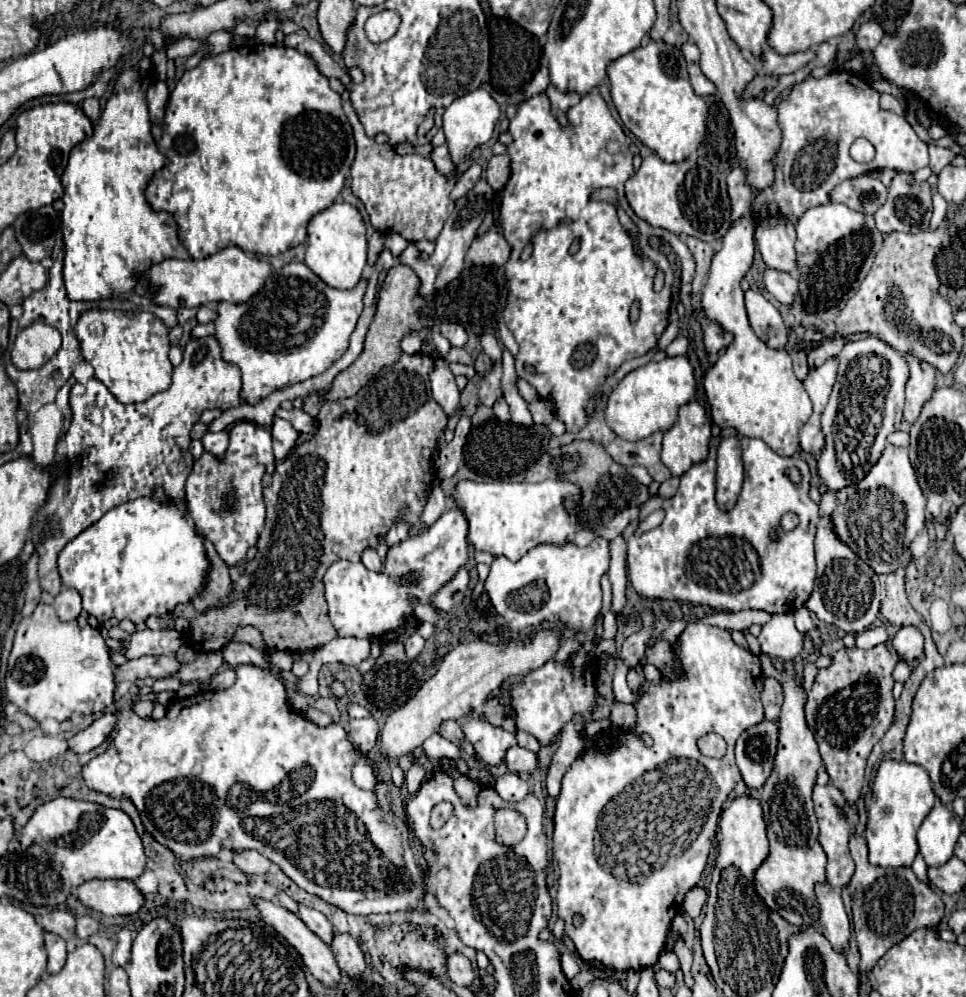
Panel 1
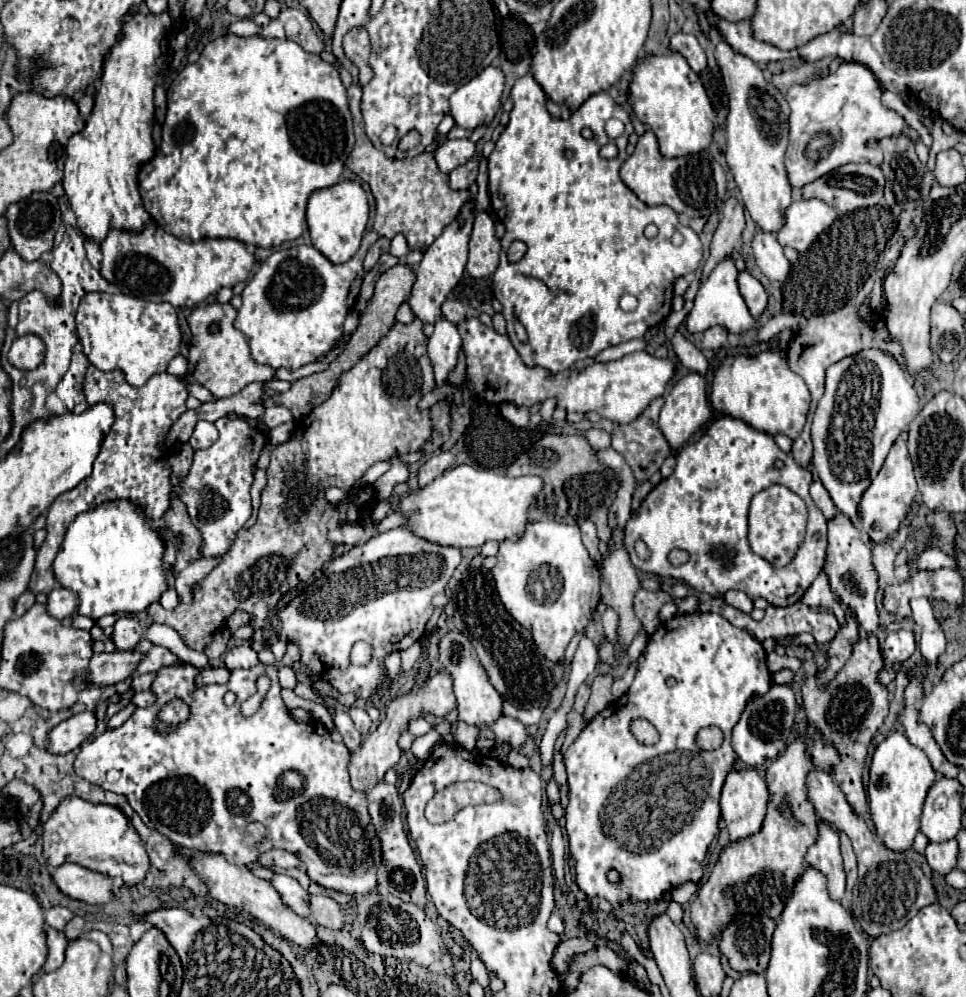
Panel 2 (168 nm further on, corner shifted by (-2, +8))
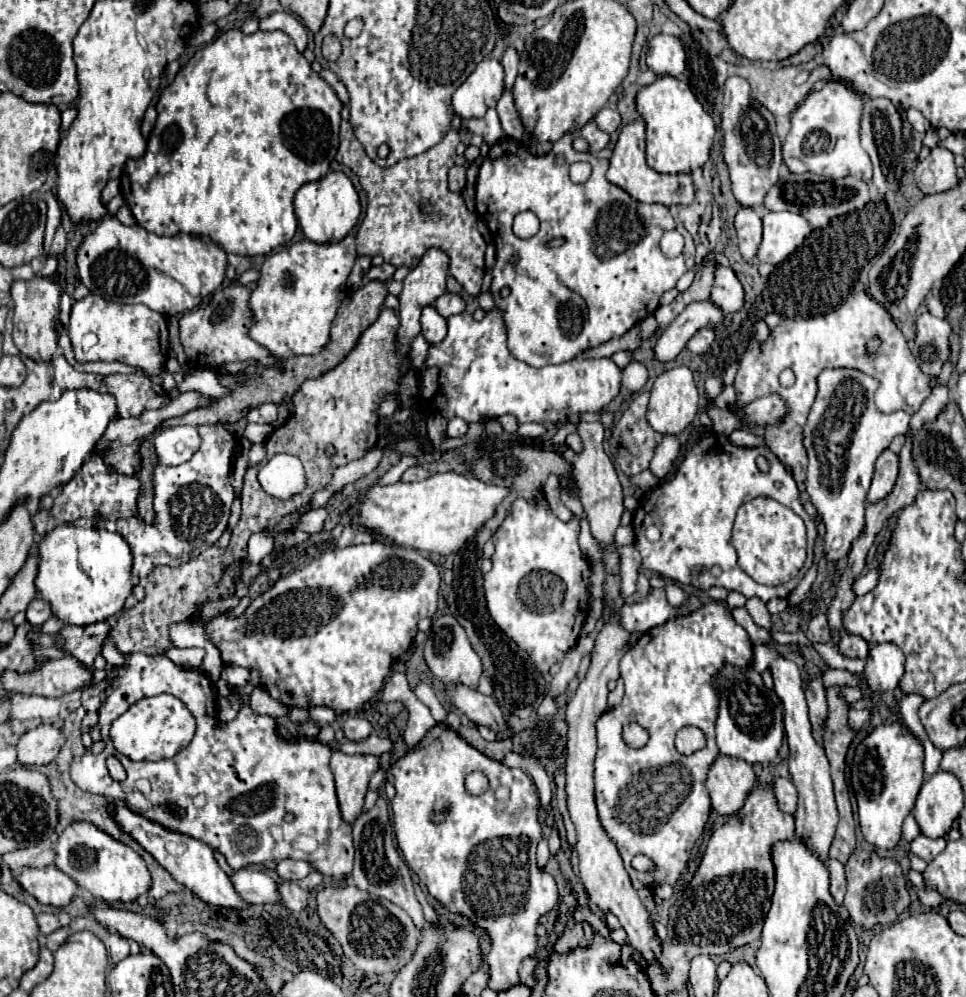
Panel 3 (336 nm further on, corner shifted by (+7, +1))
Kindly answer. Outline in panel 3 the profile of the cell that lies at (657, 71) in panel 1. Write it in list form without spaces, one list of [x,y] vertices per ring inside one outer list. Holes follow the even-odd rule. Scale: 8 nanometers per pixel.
[[[658,77],[652,85],[638,91],[636,105],[646,121],[646,161],[654,171],[692,173],[708,161],[716,125],[686,83],[676,77]]]

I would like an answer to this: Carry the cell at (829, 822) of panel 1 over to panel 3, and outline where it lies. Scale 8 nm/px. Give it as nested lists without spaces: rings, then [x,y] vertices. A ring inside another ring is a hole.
[[[828,859],[828,869],[830,869],[830,893],[836,901],[836,905],[842,905],[842,899],[844,899],[844,893],[846,893],[844,867],[836,859]]]

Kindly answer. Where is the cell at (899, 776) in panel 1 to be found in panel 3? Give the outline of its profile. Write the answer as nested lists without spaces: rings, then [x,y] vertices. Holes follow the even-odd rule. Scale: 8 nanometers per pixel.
[[[882,723],[874,727],[866,741],[856,747],[852,761],[852,789],[858,803],[858,821],[864,839],[878,849],[894,849],[902,837],[902,821],[912,811],[920,785],[924,747],[922,741],[900,723]]]

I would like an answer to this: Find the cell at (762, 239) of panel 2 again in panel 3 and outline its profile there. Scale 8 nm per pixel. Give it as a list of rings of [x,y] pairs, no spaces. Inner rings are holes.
[[[740,207],[740,211],[734,217],[734,229],[736,229],[742,257],[748,263],[756,263],[756,251],[758,251],[760,235],[762,235],[762,219],[760,219],[758,209]]]

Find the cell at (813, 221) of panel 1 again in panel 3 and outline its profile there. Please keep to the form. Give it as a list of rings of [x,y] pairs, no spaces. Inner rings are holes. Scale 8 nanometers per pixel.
[[[780,211],[764,213],[762,217],[762,243],[756,253],[758,263],[778,265],[782,263],[802,241],[810,235],[810,225],[800,213]]]

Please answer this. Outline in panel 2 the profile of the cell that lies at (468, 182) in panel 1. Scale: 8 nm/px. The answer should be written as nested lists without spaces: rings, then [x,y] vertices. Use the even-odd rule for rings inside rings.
[[[473,156],[467,164],[455,168],[451,172],[451,176],[449,176],[451,188],[453,190],[467,190],[475,182],[475,178],[477,178],[477,168],[479,168],[479,158],[477,156]]]

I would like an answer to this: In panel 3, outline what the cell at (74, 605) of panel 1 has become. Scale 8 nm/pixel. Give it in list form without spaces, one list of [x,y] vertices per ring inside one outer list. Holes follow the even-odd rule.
[[[36,597],[26,609],[26,621],[34,627],[40,627],[48,617],[50,617],[50,605],[40,597]]]

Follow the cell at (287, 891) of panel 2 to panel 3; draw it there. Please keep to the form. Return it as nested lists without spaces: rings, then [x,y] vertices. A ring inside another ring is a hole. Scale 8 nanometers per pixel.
[[[240,869],[230,875],[232,885],[236,887],[236,893],[246,901],[246,903],[280,903],[280,893],[276,881],[254,869]]]

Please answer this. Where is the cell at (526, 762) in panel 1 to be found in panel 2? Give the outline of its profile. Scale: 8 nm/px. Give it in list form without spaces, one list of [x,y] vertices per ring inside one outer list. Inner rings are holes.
[[[501,716],[491,730],[493,730],[495,738],[499,742],[507,744],[511,750],[521,750],[525,746],[527,728],[519,720],[513,720],[509,716]]]

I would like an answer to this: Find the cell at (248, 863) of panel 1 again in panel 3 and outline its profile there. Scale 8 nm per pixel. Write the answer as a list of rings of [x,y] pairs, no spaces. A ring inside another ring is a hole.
[[[284,859],[276,867],[276,873],[286,881],[298,881],[312,871],[314,871],[314,867],[308,861],[296,861],[296,859]]]

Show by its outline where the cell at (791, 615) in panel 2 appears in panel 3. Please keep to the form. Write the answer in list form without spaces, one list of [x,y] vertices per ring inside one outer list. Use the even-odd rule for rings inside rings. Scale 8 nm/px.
[[[816,615],[816,617],[810,621],[806,635],[808,635],[808,639],[814,641],[814,643],[828,643],[828,641],[832,639],[832,635],[830,635],[830,627],[828,627],[826,615]]]

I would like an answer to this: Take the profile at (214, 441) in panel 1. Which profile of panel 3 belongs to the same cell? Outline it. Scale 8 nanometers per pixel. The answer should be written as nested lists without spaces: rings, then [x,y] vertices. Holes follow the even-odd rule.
[[[170,427],[156,435],[154,449],[160,465],[180,465],[186,463],[200,447],[200,435],[196,427]]]

